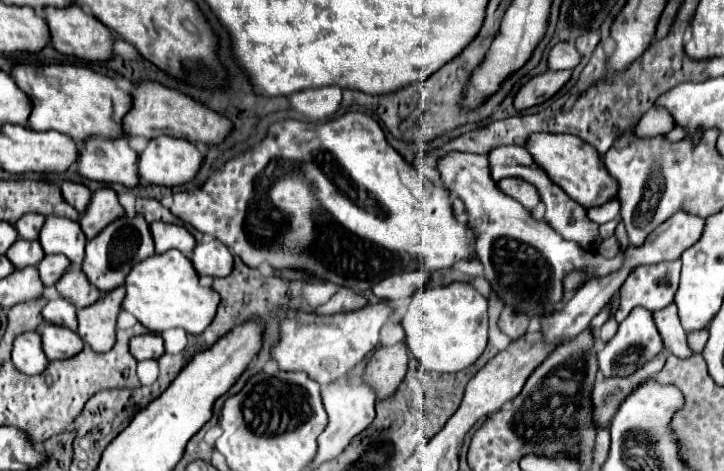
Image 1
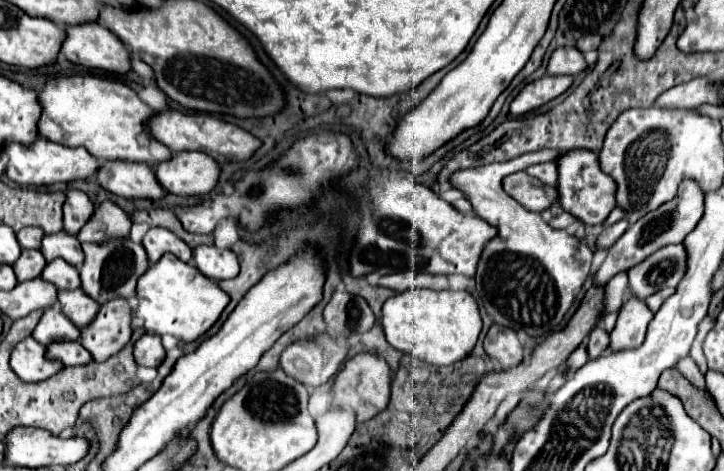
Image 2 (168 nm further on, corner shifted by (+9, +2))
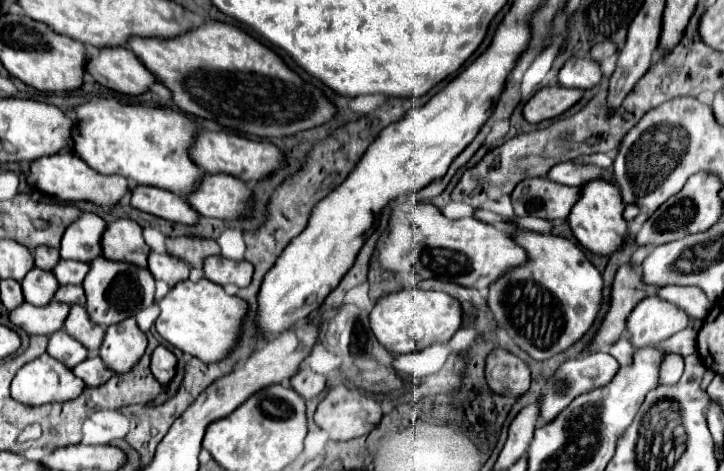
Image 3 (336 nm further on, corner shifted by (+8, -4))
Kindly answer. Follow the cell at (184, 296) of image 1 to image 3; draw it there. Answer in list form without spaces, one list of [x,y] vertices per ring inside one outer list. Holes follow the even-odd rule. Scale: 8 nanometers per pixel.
[[[202,278],[198,282],[182,280],[172,286],[170,292],[158,300],[158,308],[160,316],[156,320],[156,330],[166,342],[204,362],[214,362],[224,358],[234,346],[248,304],[238,296],[226,294],[222,286]]]

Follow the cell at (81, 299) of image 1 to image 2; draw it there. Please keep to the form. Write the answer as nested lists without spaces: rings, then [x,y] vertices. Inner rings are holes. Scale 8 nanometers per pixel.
[[[81,288],[79,290],[59,290],[59,306],[63,314],[79,328],[87,326],[91,318],[99,312],[99,304],[91,300]]]

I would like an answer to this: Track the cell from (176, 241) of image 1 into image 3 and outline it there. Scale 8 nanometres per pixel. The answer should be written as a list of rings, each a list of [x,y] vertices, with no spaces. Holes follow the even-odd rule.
[[[154,250],[148,256],[148,268],[156,280],[164,280],[168,286],[176,284],[176,280],[186,280],[190,276],[190,266],[184,260],[172,254],[158,254]]]

